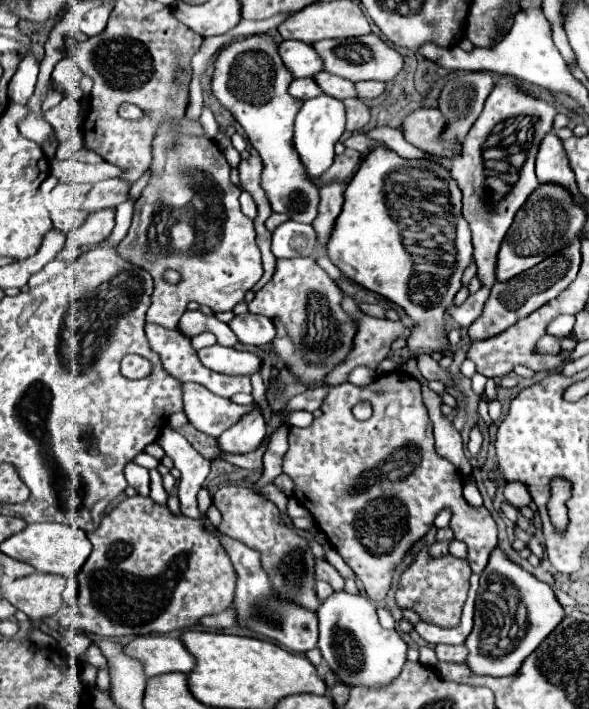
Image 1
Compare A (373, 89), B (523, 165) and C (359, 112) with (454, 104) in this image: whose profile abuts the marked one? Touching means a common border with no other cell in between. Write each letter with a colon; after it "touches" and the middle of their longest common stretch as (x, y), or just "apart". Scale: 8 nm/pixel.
A: apart
B: touches (478, 116)
C: apart

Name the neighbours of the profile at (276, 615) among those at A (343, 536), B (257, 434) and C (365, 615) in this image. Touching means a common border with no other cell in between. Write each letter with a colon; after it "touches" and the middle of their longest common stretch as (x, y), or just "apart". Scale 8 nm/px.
A: apart
B: apart
C: touches (318, 628)

